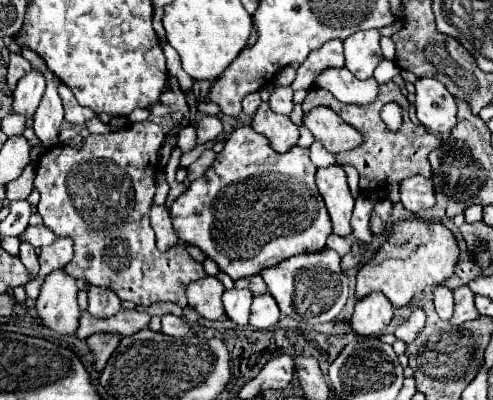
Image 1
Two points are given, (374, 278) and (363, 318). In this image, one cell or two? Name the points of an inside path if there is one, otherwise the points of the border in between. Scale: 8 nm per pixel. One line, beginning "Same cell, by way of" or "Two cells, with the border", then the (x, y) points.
Two cells, with the border (358, 301), (364, 300), (366, 297), (371, 296), (371, 294), (384, 294), (397, 310)

